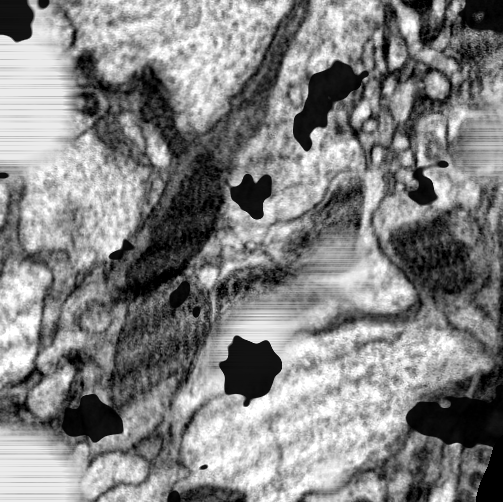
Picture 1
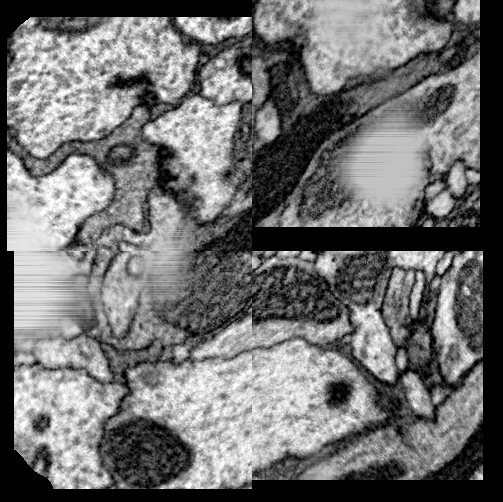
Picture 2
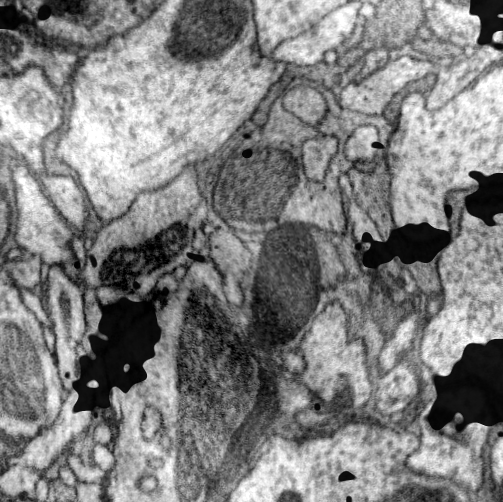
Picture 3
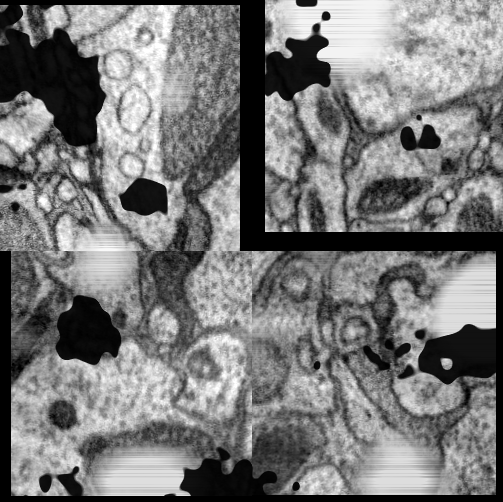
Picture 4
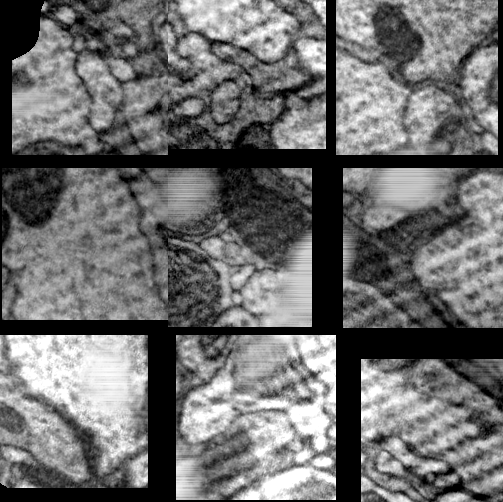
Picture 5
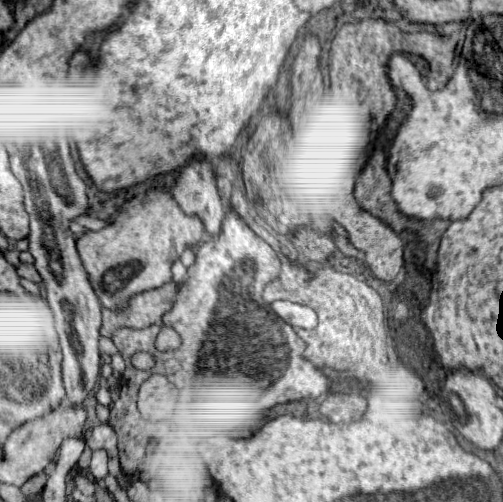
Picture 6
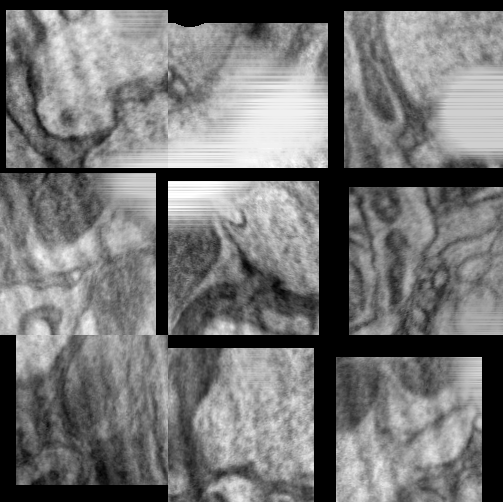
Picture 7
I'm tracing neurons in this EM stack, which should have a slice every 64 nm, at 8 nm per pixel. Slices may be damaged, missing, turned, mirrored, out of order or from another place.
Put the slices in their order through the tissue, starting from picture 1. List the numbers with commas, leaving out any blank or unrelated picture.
1, 5, 2, 3, 4, 7, 6

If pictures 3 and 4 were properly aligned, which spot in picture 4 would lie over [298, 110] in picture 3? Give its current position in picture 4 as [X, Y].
[291, 294]

